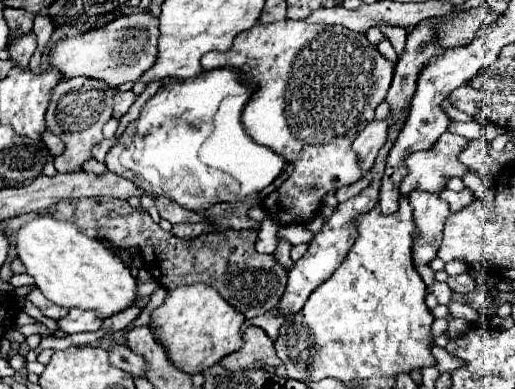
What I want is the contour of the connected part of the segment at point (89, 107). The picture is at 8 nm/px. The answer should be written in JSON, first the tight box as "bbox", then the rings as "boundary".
{"bbox":[45,77,117,173],"boundary":[[[93,77],[63,79],[53,87],[45,121],[47,121],[47,129],[65,143],[63,153],[59,157],[55,157],[55,169],[59,173],[81,171],[83,163],[93,157],[91,149],[105,139],[103,125],[113,115],[115,93],[117,91],[113,87],[109,87],[105,81],[97,81]]]}

